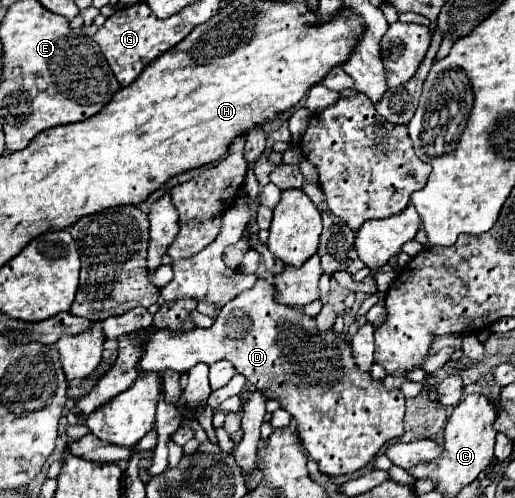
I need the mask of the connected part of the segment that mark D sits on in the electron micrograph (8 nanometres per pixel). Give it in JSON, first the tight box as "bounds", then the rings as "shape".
{"bounds":[139,280,405,476],"shape":[[[259,280],[251,290],[241,292],[235,300],[227,302],[221,308],[219,318],[211,328],[197,328],[187,334],[175,334],[169,330],[147,330],[145,348],[139,368],[147,372],[165,372],[173,370],[177,374],[189,372],[195,364],[215,364],[227,360],[243,374],[265,398],[281,402],[281,408],[287,410],[297,426],[299,440],[305,452],[319,464],[319,472],[327,476],[353,474],[365,468],[379,448],[391,438],[403,436],[403,414],[405,414],[405,396],[399,388],[387,390],[383,380],[373,380],[369,372],[357,368],[347,334],[335,334],[333,330],[319,332],[313,316],[299,312],[297,308],[283,306],[275,300],[275,286],[267,280]]]}

